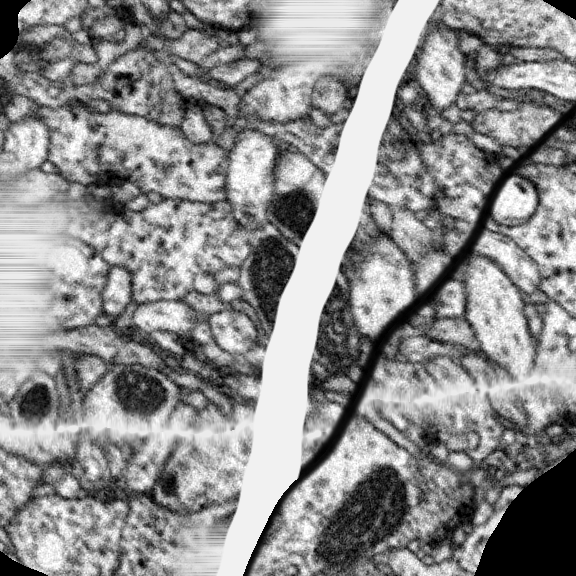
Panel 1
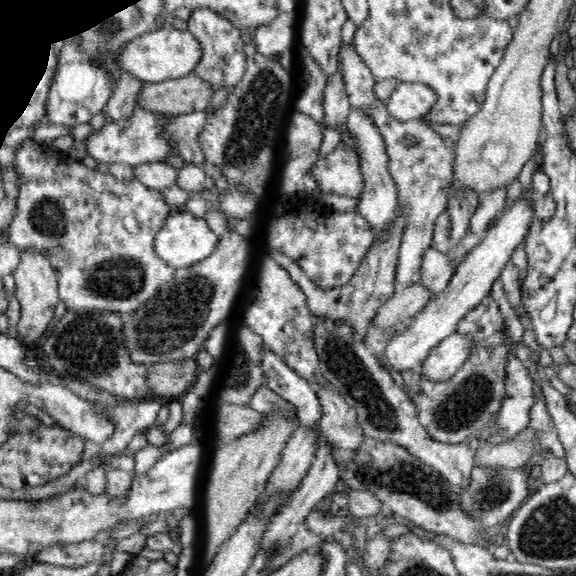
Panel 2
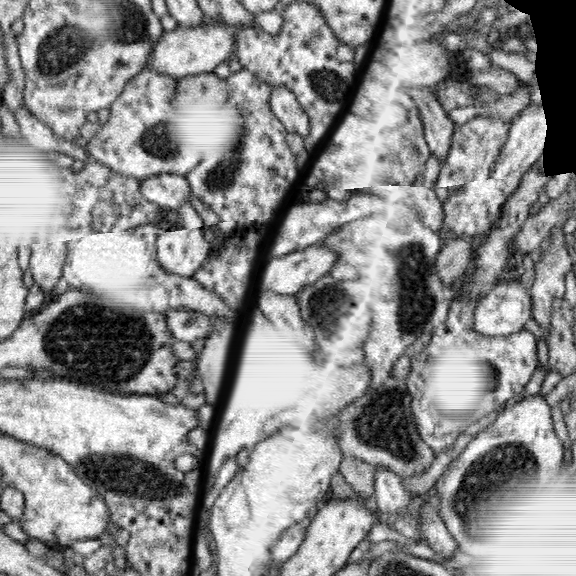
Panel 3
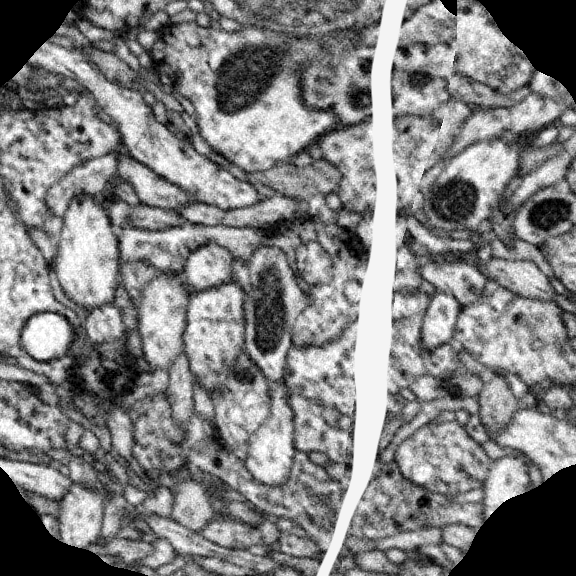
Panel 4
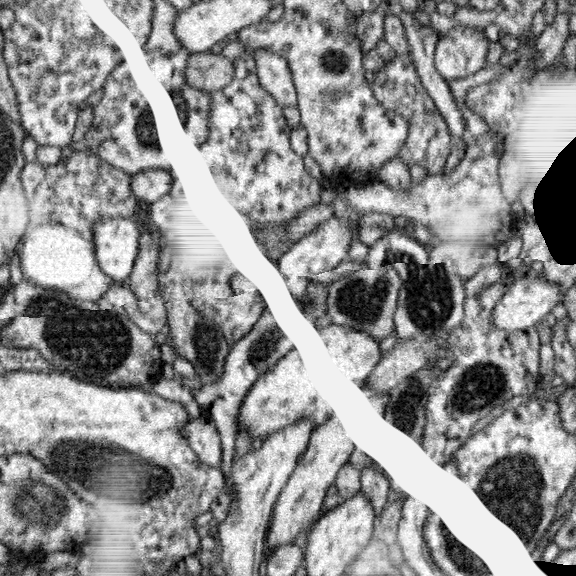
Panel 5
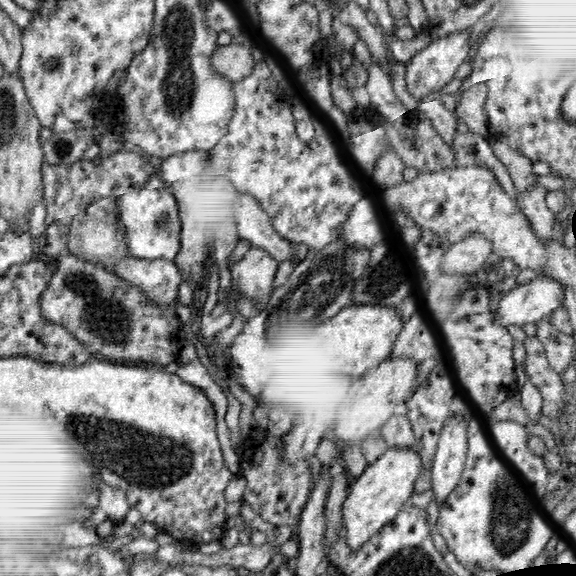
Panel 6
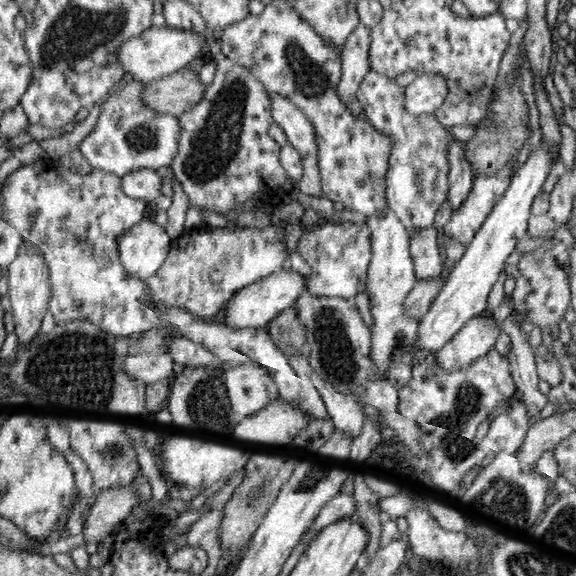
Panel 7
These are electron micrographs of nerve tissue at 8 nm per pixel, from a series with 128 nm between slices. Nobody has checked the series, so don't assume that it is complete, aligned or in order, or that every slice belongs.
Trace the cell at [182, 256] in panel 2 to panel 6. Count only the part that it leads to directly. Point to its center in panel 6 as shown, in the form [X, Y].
[152, 221]

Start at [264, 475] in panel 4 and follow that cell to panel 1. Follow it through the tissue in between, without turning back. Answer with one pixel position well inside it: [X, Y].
[251, 183]

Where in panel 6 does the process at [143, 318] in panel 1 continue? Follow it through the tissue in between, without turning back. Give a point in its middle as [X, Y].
[254, 228]

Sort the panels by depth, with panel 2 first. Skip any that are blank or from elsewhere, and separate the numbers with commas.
2, 7, 3, 5, 6, 1, 4

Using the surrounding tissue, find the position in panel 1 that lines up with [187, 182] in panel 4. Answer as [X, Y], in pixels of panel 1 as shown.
[396, 380]

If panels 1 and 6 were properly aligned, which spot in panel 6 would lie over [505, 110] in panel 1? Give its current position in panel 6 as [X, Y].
[554, 359]

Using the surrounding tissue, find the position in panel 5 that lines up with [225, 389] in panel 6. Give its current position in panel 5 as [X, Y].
[208, 405]

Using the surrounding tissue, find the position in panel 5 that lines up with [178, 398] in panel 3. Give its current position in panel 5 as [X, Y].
[154, 393]

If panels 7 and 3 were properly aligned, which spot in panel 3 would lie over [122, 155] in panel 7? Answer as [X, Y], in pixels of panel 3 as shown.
[131, 161]

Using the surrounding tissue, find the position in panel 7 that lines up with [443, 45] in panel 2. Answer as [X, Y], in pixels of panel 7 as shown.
[444, 47]

